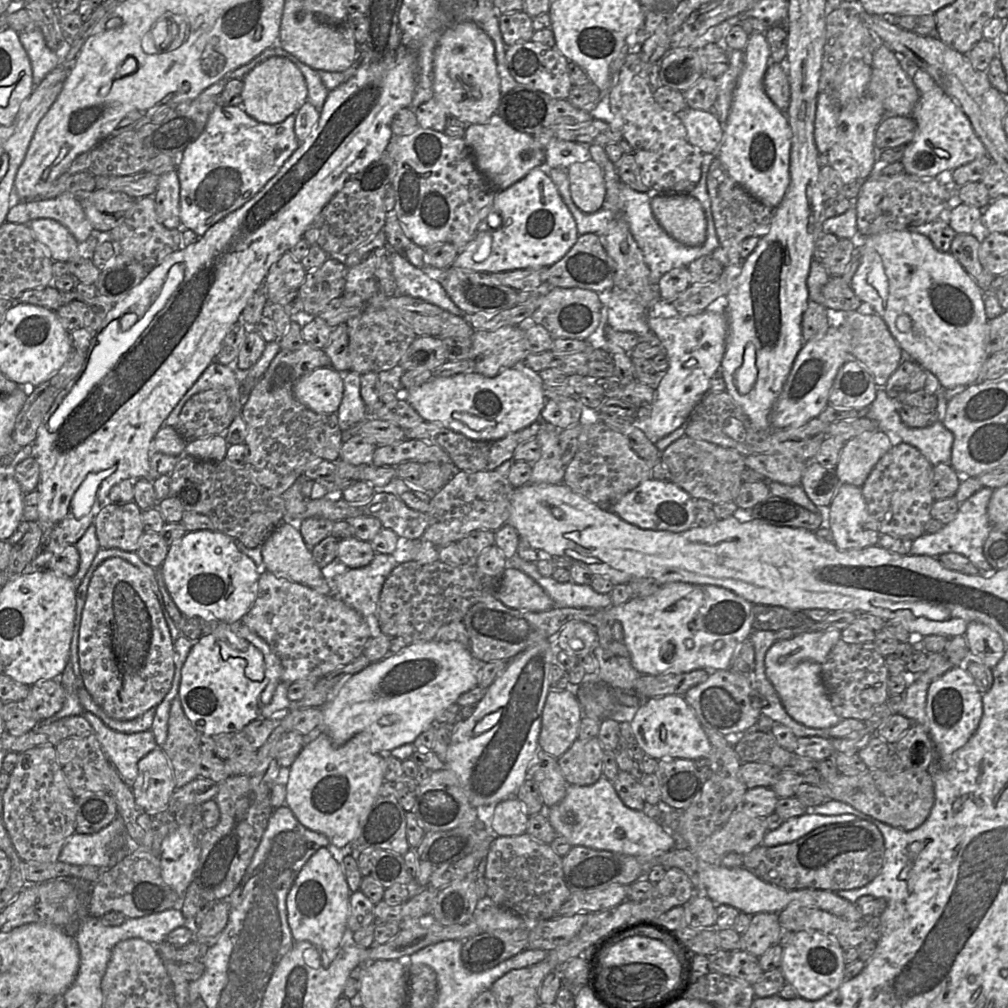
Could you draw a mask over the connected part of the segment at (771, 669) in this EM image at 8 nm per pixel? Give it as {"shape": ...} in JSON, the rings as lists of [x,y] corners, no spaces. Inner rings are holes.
{"shape":[[[838,629],[807,632],[776,641],[767,651],[765,671],[787,713],[797,722],[811,728],[829,728],[842,719],[836,714],[822,680],[827,655],[840,640]]]}

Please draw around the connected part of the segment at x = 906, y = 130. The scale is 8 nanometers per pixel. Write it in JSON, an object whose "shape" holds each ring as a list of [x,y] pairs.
{"shape":[[[887,117],[876,128],[875,146],[879,150],[906,146],[915,132],[916,122],[912,117]]]}

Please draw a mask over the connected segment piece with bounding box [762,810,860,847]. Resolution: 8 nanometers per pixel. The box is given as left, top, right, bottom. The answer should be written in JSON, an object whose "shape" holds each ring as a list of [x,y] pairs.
{"shape":[[[808,810],[801,816],[785,820],[777,829],[768,830],[762,844],[767,847],[789,844],[823,825],[855,821],[858,819],[860,818],[853,814],[820,815],[811,813]]]}

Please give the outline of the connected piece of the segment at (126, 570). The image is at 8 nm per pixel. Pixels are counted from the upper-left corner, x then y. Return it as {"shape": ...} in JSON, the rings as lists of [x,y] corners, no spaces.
{"shape":[[[107,558],[92,575],[82,611],[78,657],[85,688],[111,718],[133,720],[149,709],[156,708],[171,688],[175,661],[174,641],[169,627],[148,577],[122,558]]]}

